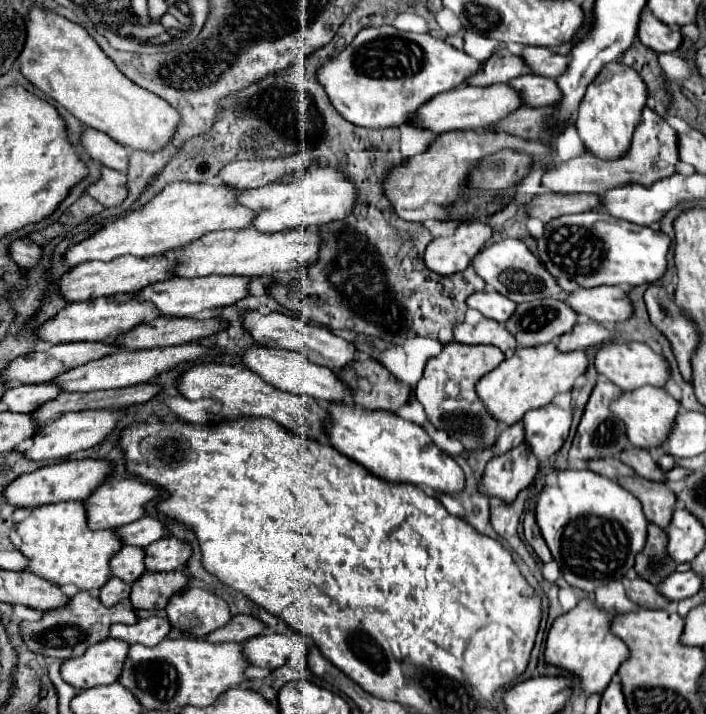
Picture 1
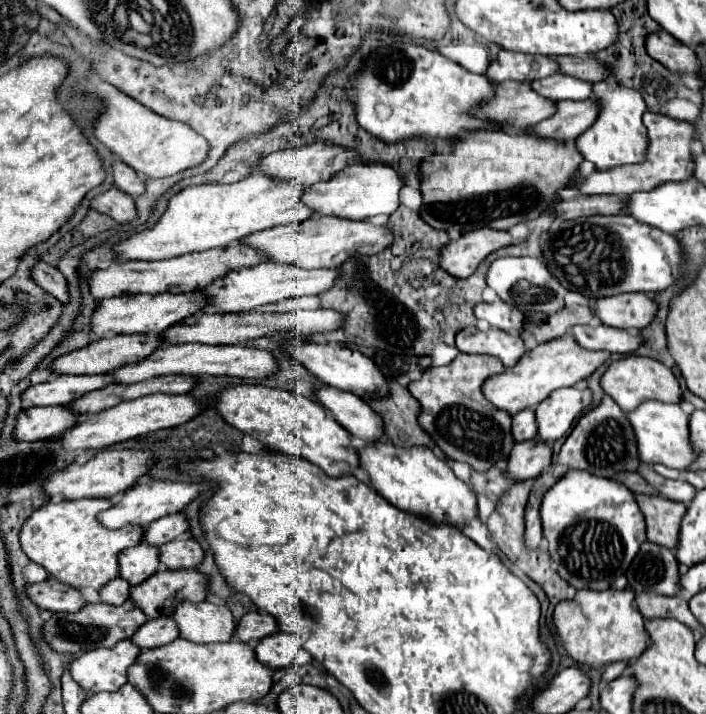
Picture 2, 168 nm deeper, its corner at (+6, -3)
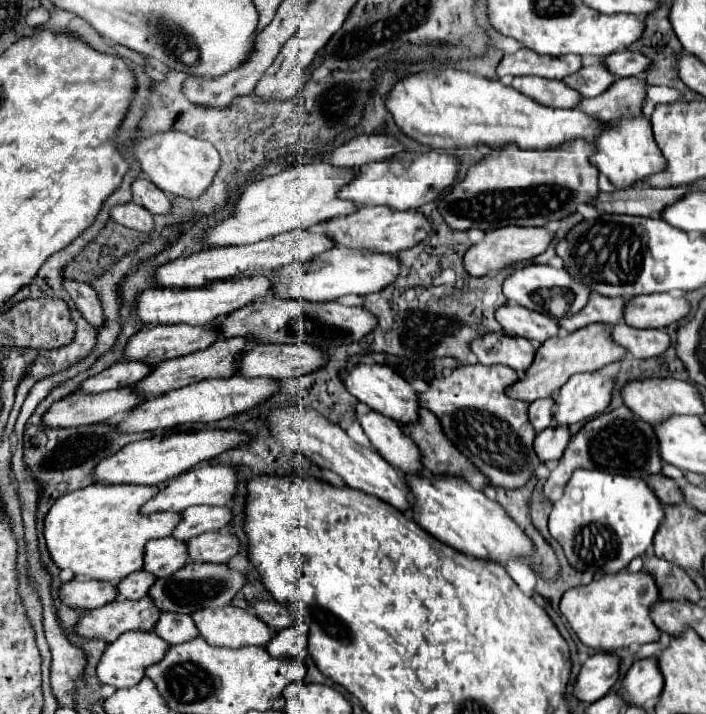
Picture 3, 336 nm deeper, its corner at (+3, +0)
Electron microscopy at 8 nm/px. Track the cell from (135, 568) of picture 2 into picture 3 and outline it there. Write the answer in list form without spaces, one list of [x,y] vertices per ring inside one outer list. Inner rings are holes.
[[[172,536],[158,538],[146,544],[144,570],[152,572],[156,578],[168,578],[186,566],[188,560],[188,546],[184,540],[176,540]]]

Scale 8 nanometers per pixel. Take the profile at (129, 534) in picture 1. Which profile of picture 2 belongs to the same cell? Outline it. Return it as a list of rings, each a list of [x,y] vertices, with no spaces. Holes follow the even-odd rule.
[[[175,513],[149,523],[149,527],[143,527],[143,541],[147,545],[159,547],[185,533],[187,533],[187,519],[181,513]]]

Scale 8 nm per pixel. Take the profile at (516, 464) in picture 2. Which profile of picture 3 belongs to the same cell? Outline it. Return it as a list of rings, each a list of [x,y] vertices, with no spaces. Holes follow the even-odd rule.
[[[552,426],[552,428],[546,428],[544,432],[540,432],[536,436],[534,450],[536,450],[536,454],[538,454],[538,458],[542,462],[558,460],[564,454],[570,438],[572,438],[572,434],[570,434],[568,426]]]

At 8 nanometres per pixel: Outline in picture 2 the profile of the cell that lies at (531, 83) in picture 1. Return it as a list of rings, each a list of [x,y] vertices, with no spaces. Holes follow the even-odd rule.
[[[555,73],[543,79],[537,79],[531,83],[533,91],[539,93],[545,99],[551,101],[563,101],[563,99],[573,99],[573,101],[583,101],[591,97],[591,83],[577,81],[575,77],[565,77],[563,73]]]

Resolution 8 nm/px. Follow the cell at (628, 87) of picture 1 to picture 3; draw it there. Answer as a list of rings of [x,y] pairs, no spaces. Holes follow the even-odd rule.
[[[644,116],[628,118],[622,122],[612,122],[602,132],[602,138],[596,140],[596,148],[598,148],[598,154],[594,154],[590,162],[596,164],[596,168],[604,176],[608,176],[608,180],[616,188],[632,188],[636,184],[642,184],[642,180],[646,180],[650,174],[662,172],[666,168],[666,158],[658,150],[650,122],[646,122]]]

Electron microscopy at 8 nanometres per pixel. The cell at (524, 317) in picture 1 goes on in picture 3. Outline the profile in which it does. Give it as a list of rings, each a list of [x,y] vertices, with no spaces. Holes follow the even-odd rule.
[[[594,294],[588,304],[584,306],[584,310],[580,310],[580,314],[568,316],[560,320],[560,328],[562,332],[574,332],[578,328],[584,328],[588,324],[608,324],[614,326],[618,322],[622,322],[624,316],[624,306],[626,306],[628,298],[608,298],[608,296],[600,296]]]

